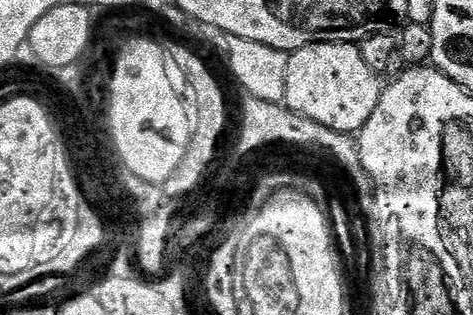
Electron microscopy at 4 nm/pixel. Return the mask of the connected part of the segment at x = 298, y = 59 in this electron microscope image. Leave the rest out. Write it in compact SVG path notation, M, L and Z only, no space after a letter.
M315 42L294 51L288 60L288 74L285 76L285 105L288 110L297 112L317 124L325 124L325 128L333 128L337 132L355 134L373 116L373 108L377 108L377 100L383 94L380 75L368 68L361 57L358 45L353 42Z

